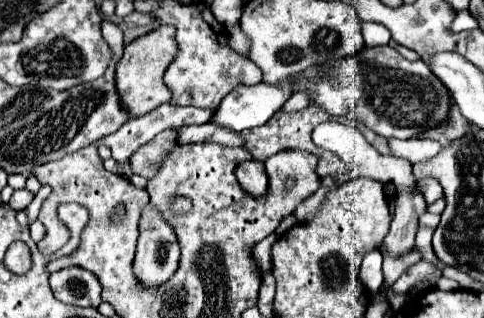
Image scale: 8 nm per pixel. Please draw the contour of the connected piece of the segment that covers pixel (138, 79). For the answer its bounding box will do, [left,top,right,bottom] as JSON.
[116,25,178,117]

